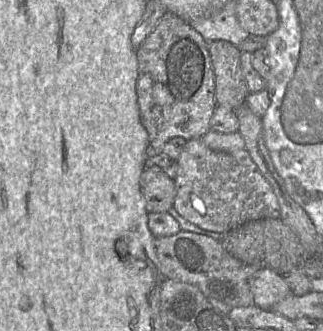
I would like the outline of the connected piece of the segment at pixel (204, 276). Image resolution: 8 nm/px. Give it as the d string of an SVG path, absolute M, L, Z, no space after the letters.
M181 230L171 236L156 237L155 248L159 268L165 278L196 286L222 312L229 313L231 309L236 307L255 305L250 279L260 267L248 265L236 259L224 249L220 241L206 235Z

